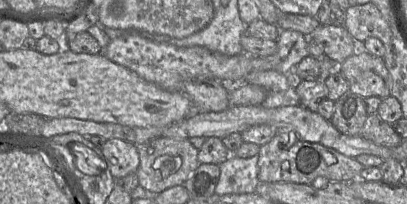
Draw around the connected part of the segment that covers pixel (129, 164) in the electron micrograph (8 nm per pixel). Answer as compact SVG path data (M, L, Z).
M107 139L101 151L115 179L136 173L139 167L137 145L121 139Z

